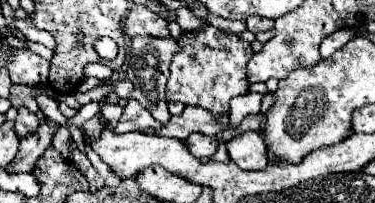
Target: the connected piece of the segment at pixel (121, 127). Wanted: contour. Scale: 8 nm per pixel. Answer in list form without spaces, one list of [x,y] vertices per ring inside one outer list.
[[[130,99],[128,105],[124,107],[124,113],[122,113],[118,125],[114,127],[114,133],[130,133],[130,131],[144,133],[146,129],[160,129],[160,125],[162,123],[152,119],[152,115],[144,107],[140,107],[140,103]]]

